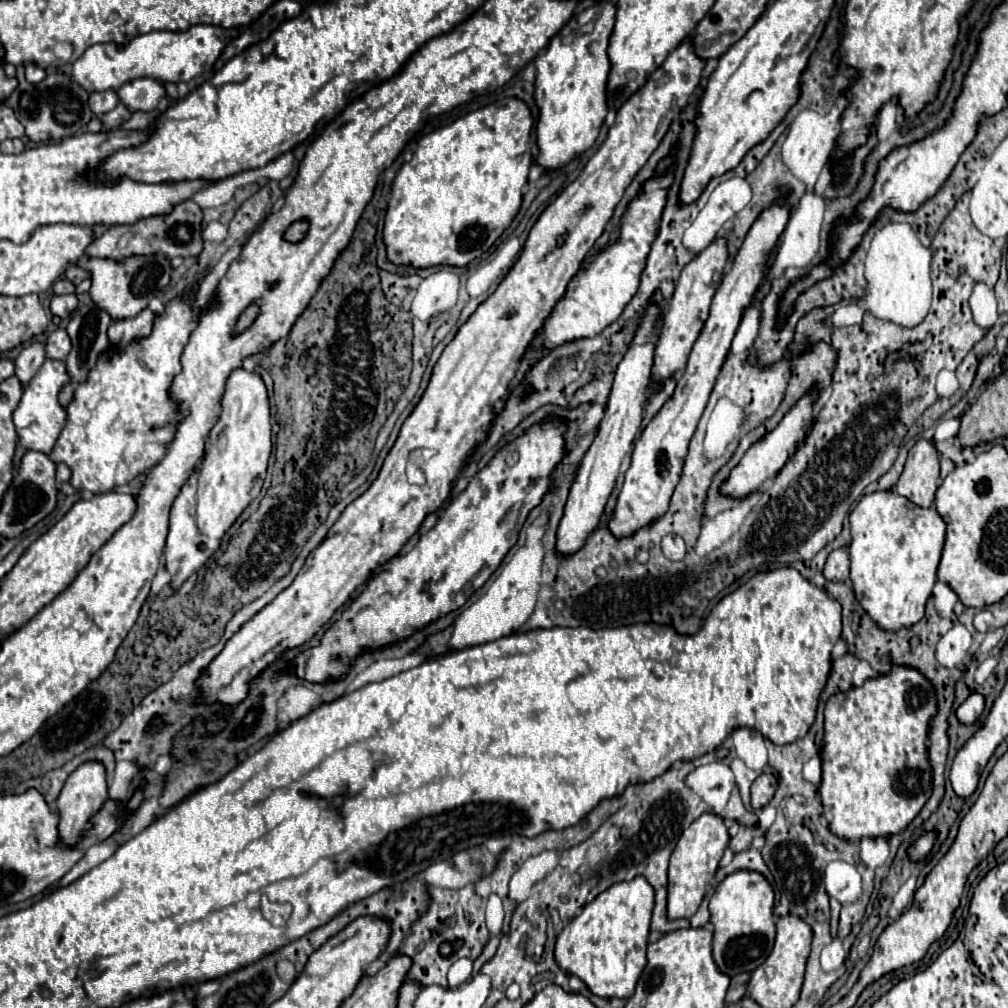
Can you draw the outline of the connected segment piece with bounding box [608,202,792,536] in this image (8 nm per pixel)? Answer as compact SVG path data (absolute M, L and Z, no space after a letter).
M776 202L776 206L768 206L768 210L764 210L760 218L756 218L752 228L748 230L742 248L734 256L730 272L724 274L724 280L712 300L710 318L706 320L690 352L686 372L678 380L674 396L662 406L662 410L654 416L654 420L646 426L646 430L642 430L638 442L634 444L632 456L630 456L630 468L624 474L624 484L616 500L616 512L608 526L614 536L630 536L634 530L648 526L650 522L654 522L668 510L670 496L682 474L682 464L688 452L688 442L706 408L716 376L730 352L730 344L740 326L742 314L752 304L754 292L764 282L766 268L770 266L770 262L774 260L778 252L778 242L780 242L782 232L788 226L790 212L792 212L792 206L788 206L788 202Z

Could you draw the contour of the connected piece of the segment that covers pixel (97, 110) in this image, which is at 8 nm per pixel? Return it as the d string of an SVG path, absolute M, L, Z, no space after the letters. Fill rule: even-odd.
M104 90L104 92L92 92L90 94L90 108L94 114L106 114L116 108L120 102L116 90Z

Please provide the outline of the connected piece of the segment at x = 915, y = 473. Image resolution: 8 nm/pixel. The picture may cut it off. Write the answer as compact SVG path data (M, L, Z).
M920 438L908 452L896 492L922 508L930 508L940 482L940 454L932 440Z

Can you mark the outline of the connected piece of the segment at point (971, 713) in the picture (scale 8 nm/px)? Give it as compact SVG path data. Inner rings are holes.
M972 694L972 696L956 710L956 716L958 716L962 722L972 724L972 722L976 722L976 718L980 716L982 708L984 708L984 698L982 698L980 694Z

